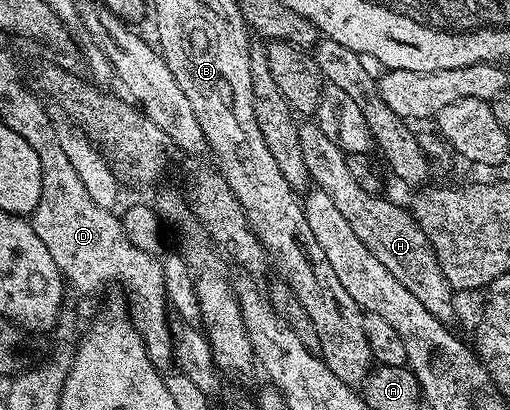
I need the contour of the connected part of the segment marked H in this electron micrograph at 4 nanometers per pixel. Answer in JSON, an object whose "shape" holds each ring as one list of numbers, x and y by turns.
{"shape":[[307,121,300,126,299,144,305,157,305,169,311,175,311,183,318,190,329,193,333,205,337,205,369,253,373,253,373,257,377,257,377,261,381,261,381,265,385,265,385,269,389,269,389,273,393,273,393,277,397,277,397,281,401,281,401,285,405,285,405,289,409,289,409,293,413,293,413,297,417,297,417,301,421,301,421,305,433,313,433,317,450,321,455,315,455,303,451,300,453,290,438,264,430,241,408,208,398,207,375,195,379,193,372,193,360,185,353,178,353,173,349,173,347,155,333,141,329,141,329,137,325,137,325,133,321,133,314,122]]}

